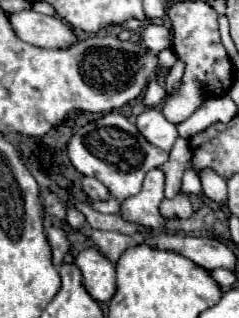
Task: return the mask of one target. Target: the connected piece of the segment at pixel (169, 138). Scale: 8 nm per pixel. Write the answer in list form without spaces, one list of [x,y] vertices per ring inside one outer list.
[[[149,108],[145,112],[141,112],[135,120],[139,132],[157,148],[169,152],[177,140],[177,128],[157,110],[157,108]]]

